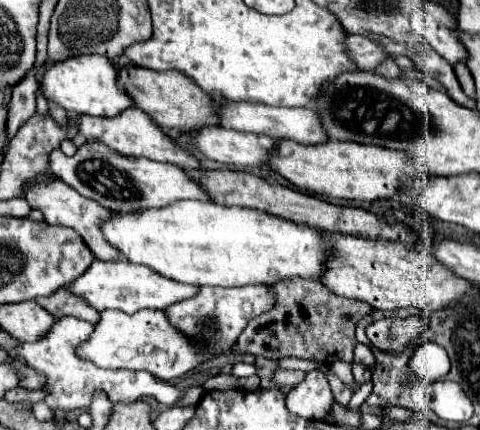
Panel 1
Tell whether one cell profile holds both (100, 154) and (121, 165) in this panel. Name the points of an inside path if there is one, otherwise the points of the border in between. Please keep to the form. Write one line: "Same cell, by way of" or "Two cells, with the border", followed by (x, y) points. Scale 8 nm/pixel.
Same cell, by way of (111, 156)

